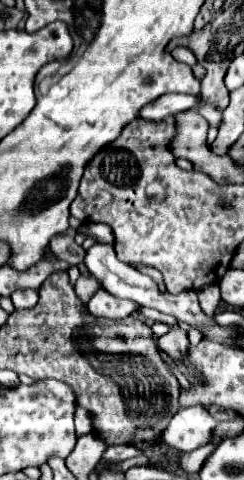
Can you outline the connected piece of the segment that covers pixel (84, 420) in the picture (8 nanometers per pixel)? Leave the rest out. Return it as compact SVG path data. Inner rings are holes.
M78 406L74 413L74 424L78 437L90 433L93 430L90 414L81 406Z

